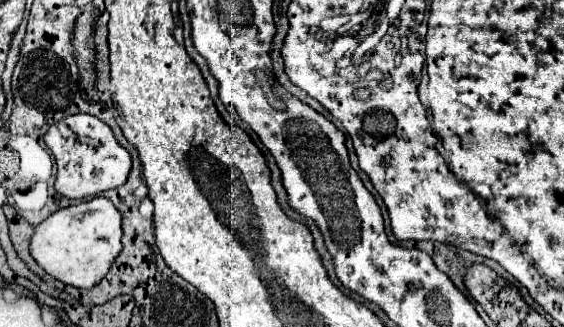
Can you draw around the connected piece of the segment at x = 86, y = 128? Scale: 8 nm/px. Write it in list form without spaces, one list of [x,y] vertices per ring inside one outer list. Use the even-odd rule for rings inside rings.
[[[72,115],[50,125],[44,135],[46,147],[52,151],[58,167],[54,189],[68,199],[86,199],[102,191],[120,187],[130,173],[132,161],[128,151],[118,145],[110,127],[94,115]]]

